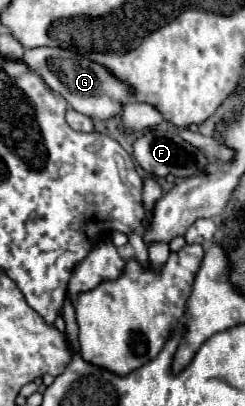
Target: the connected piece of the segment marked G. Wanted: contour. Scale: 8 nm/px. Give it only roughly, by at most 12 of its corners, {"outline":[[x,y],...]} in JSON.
{"outline":[[25,49],[23,61],[79,113],[117,117],[135,97],[75,51]]}

